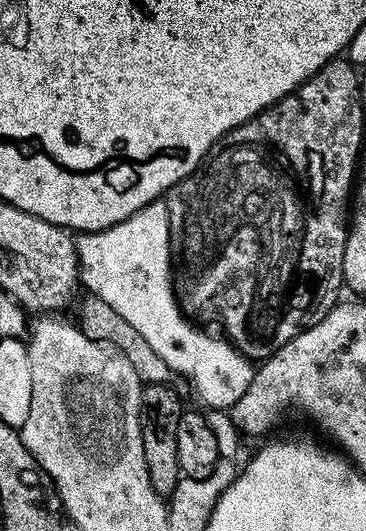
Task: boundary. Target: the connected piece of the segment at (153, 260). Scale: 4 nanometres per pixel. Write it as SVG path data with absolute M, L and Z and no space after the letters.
M163 201L151 202L142 207L134 216L124 222L114 224L105 230L96 230L92 234L81 233L76 238L76 256L78 272L82 282L88 285L89 295L106 300L122 320L133 326L134 332L150 344L150 348L171 368L173 375L189 378L196 385L196 394L205 402L205 407L214 410L231 411L238 400L242 400L242 392L250 388L250 380L254 373L254 366L245 358L231 342L223 337L211 338L195 321L189 320L180 303L176 301L176 291L172 281L172 249L168 247L168 208Z

